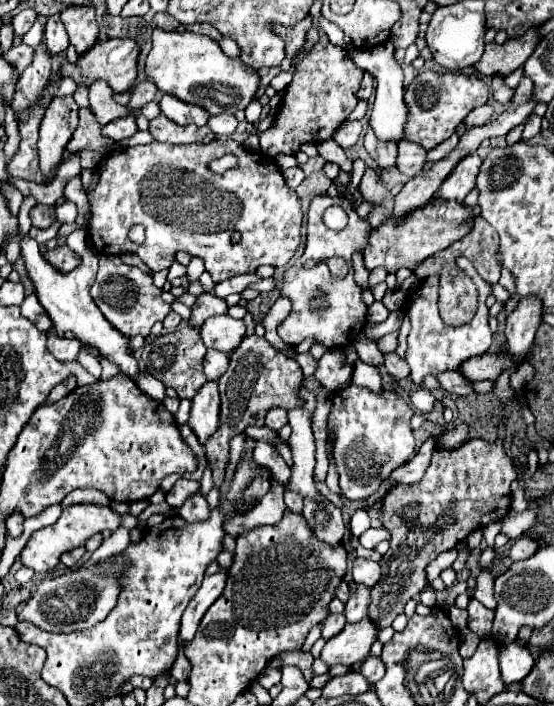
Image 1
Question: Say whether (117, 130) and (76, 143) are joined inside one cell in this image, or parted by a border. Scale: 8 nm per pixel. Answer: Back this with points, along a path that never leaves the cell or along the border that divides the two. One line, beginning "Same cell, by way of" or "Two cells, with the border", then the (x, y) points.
Two cells, with the border (102, 127), (102, 137), (108, 138), (110, 139), (110, 141), (112, 141), (112, 143), (116, 143), (118, 145)

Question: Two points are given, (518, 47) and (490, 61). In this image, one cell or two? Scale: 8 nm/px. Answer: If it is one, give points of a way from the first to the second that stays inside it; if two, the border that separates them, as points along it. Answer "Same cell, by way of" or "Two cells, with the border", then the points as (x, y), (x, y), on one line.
Same cell, by way of (500, 64)

